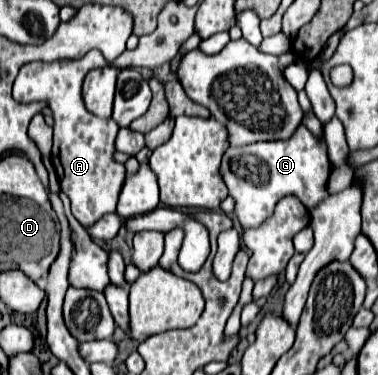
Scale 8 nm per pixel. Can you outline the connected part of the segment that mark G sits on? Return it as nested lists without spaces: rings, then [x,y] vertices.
[[[305,125],[285,141],[261,141],[247,147],[229,147],[221,161],[221,177],[235,201],[235,217],[243,229],[261,225],[285,195],[295,195],[307,209],[313,209],[327,197],[325,185],[329,173],[331,163],[327,159],[325,140],[323,137],[315,139]]]

